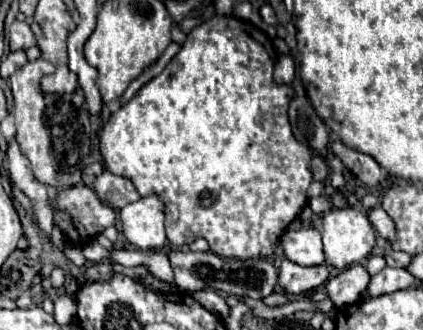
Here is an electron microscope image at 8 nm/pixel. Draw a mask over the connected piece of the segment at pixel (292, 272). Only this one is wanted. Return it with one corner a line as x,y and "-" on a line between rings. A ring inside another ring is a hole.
283,259
277,283
283,287
285,293
301,295
307,291
313,291
315,287
323,285
329,279
331,271
327,265
315,265
315,267
301,267
289,259

